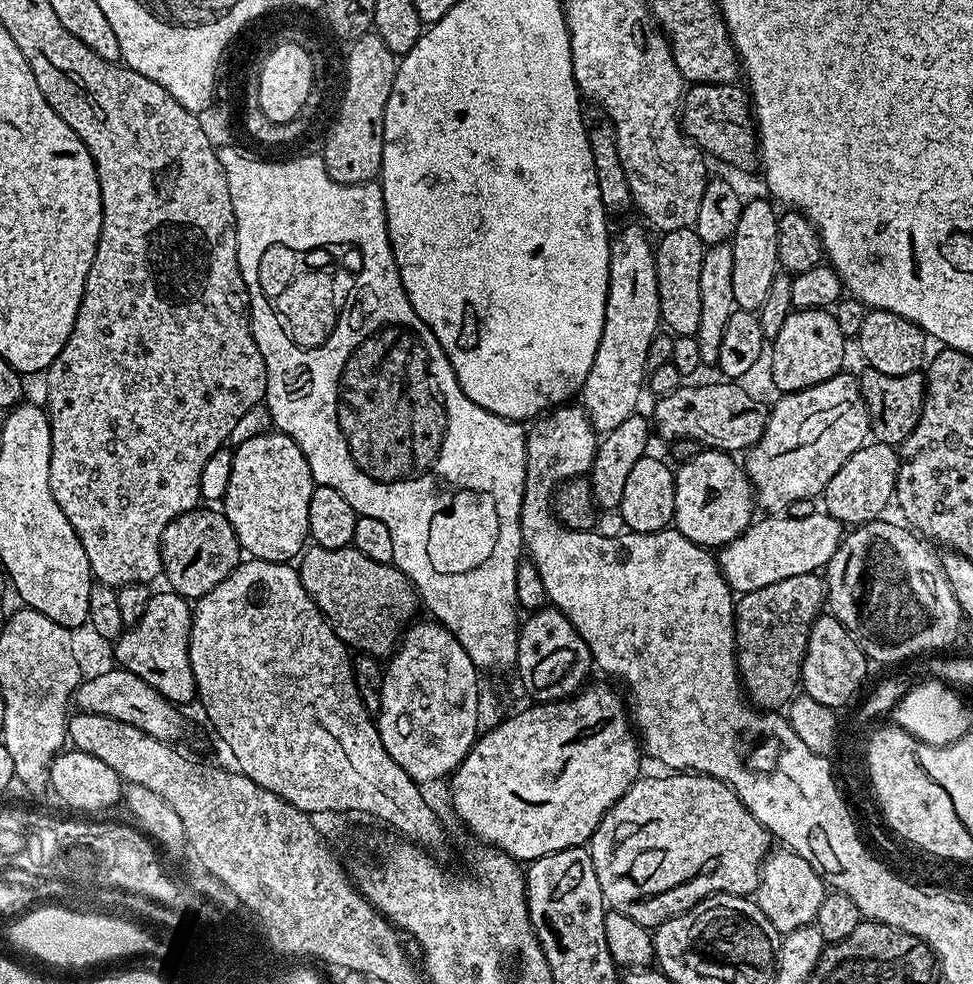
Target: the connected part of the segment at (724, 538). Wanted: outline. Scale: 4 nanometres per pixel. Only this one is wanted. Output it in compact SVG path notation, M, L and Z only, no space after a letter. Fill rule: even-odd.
M702 450L675 469L674 514L672 524L690 542L709 550L719 550L734 542L753 523L754 493L748 474L735 455L715 450Z

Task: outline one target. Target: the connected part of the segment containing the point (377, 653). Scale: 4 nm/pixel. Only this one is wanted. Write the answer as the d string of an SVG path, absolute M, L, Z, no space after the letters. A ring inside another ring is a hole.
M309 547L299 557L298 571L300 580L306 586L310 598L320 607L320 613L328 620L334 634L349 649L358 651L365 657L388 658L396 651L406 629L413 623L418 597L416 587L408 581L396 565L374 562L374 558L366 558L357 548L317 548Z

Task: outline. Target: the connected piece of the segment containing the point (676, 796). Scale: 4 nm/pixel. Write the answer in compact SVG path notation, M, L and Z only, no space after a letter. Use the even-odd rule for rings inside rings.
M644 774L635 780L630 786L630 790L626 790L626 794L622 794L622 798L618 798L618 802L614 802L611 810L598 822L590 841L594 870L598 874L598 886L602 886L605 905L611 911L626 914L626 918L634 918L634 922L646 926L649 930L655 930L662 922L690 910L697 902L705 900L707 896L713 896L715 892L751 897L760 885L760 865L764 863L764 857L770 851L770 845L768 845L770 837L762 826L762 822L758 822L758 818L754 818L754 814L750 814L750 810L746 810L746 806L738 798L738 794L734 794L734 790L726 782L713 776L699 774L664 775L668 776Z

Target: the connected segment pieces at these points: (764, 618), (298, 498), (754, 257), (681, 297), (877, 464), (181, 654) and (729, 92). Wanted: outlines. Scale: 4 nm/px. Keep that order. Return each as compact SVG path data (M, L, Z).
M815 572L798 574L794 578L782 578L782 582L770 582L770 586L743 593L735 601L736 668L740 672L743 691L755 707L761 710L780 710L797 695L808 635L825 604L825 581Z
M269 430L235 445L230 486L222 501L224 517L234 526L241 549L249 557L270 562L292 562L305 551L314 481L310 466L285 432Z
M771 199L748 200L731 238L734 254L734 302L737 309L755 313L770 294L770 282L778 274L778 212Z
M695 227L663 233L655 245L658 302L663 327L673 337L695 336L698 317L702 314L702 298L698 294L698 278L702 274L702 258L706 245L700 241Z
M879 442L865 443L842 466L838 466L838 474L826 482L822 493L822 508L839 524L857 526L883 517L884 507L893 503L896 495L896 479L900 469L899 451L891 444Z
M171 590L152 594L146 606L146 614L137 624L131 625L115 641L115 663L129 668L142 682L154 686L167 700L177 706L185 706L197 699L194 670L190 666L190 634L192 633L193 605Z
M734 82L689 85L681 99L681 128L685 136L711 159L714 157L738 170L750 170L758 164L758 133L751 97L743 85L738 85Z

